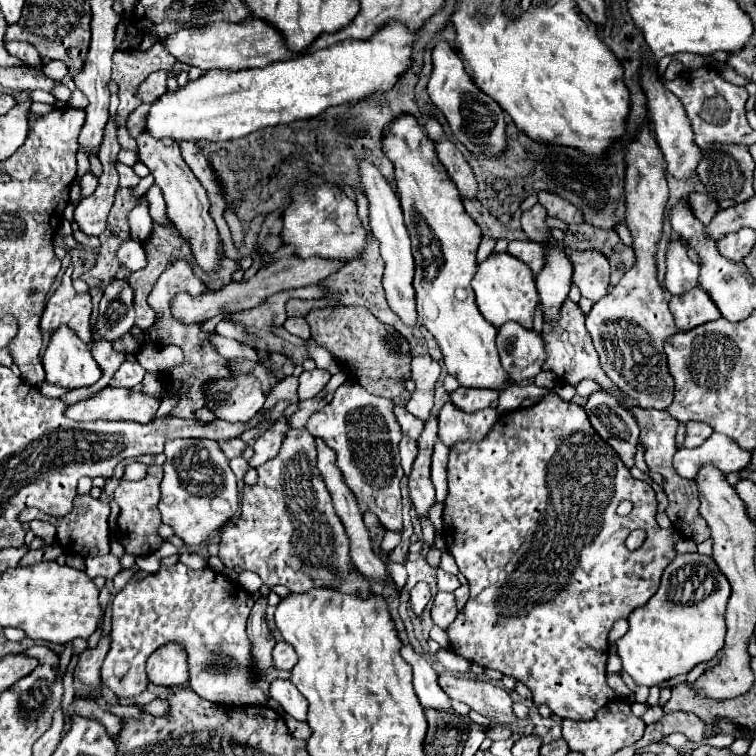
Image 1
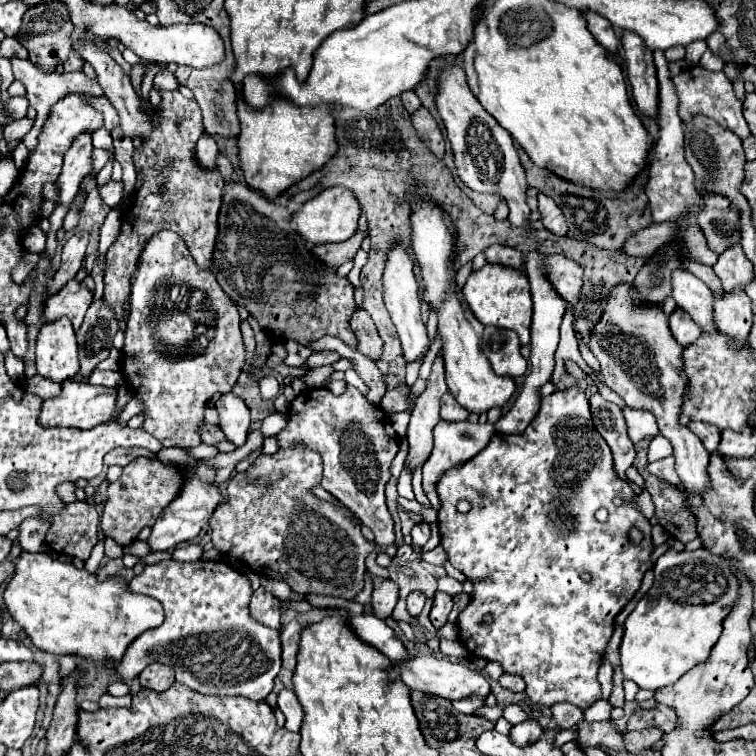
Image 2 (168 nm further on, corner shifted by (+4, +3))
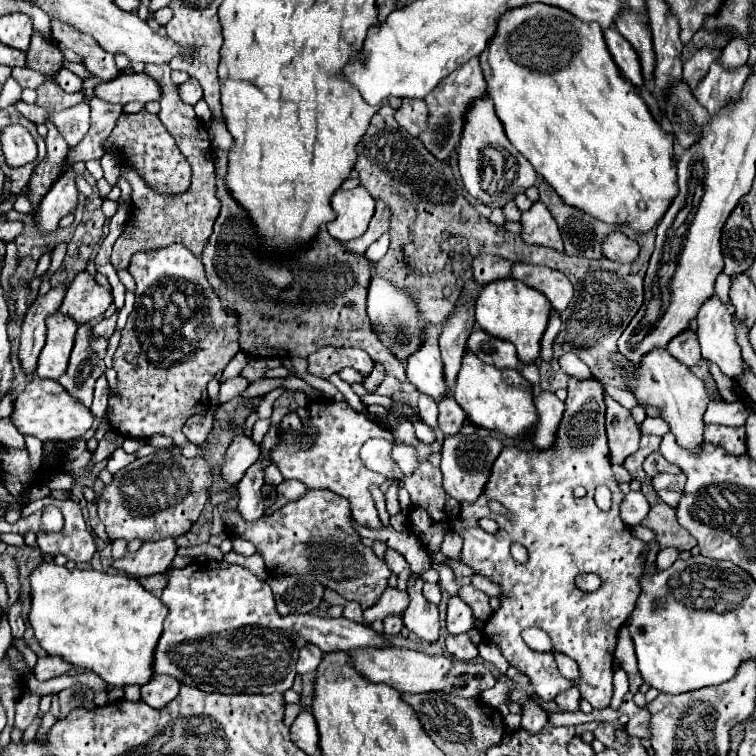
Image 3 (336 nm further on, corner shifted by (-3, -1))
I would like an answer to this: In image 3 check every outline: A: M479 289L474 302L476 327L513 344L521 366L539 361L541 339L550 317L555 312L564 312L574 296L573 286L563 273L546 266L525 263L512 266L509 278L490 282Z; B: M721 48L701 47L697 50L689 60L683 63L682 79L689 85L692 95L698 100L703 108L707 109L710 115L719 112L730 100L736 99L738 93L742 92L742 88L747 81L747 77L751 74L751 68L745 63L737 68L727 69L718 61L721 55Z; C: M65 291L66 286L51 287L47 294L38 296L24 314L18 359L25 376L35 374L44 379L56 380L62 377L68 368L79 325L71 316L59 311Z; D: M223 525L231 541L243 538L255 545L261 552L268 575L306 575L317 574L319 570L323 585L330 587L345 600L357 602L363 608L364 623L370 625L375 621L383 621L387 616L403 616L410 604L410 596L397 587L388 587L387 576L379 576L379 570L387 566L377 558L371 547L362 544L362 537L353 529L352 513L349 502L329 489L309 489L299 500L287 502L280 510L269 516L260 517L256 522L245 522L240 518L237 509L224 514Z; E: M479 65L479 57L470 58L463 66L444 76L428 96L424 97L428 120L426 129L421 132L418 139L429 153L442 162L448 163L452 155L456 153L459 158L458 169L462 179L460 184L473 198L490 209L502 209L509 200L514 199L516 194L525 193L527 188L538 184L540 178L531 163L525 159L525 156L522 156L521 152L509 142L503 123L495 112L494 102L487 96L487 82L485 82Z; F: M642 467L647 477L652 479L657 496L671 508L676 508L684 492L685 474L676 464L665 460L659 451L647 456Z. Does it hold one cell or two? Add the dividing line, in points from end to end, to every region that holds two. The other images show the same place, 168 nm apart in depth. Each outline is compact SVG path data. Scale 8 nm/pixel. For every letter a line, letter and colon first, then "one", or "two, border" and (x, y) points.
A: two, border (510, 277), (512, 276), (522, 283), (534, 287), (548, 300), (555, 311)
B: two, border (717, 60), (715, 59), (710, 64), (694, 91)
C: two, border (58, 311), (54, 311), (44, 321), (45, 341), (38, 353), (35, 373)
D: two, border (387, 586), (379, 599), (363, 611)
E: two, border (487, 96), (478, 99), (465, 113), (463, 129), (456, 152)
F: two, border (681, 473), (660, 472), (652, 479)

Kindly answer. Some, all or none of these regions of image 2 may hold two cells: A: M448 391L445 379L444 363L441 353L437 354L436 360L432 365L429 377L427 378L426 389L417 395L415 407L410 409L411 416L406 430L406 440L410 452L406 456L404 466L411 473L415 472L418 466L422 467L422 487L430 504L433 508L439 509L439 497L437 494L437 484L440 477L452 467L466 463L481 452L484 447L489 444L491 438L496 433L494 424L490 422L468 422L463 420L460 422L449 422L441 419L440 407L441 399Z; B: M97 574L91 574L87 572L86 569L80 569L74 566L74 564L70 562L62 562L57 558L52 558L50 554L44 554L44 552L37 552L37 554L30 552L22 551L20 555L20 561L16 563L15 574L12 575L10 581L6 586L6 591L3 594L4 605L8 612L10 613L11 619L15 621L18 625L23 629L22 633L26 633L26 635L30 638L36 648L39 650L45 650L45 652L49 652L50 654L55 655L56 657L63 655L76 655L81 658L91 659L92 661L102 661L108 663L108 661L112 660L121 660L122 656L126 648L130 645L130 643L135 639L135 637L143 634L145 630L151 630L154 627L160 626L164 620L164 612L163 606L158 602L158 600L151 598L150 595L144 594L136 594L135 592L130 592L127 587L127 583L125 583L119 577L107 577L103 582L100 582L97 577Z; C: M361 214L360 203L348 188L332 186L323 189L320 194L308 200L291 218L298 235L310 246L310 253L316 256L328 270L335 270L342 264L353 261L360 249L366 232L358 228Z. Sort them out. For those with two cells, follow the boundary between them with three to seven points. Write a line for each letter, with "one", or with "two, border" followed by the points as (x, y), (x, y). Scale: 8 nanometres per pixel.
A: two, border (440, 418), (432, 428), (432, 448), (424, 464)
B: one
C: two, border (357, 230), (344, 241), (313, 244), (310, 246)

